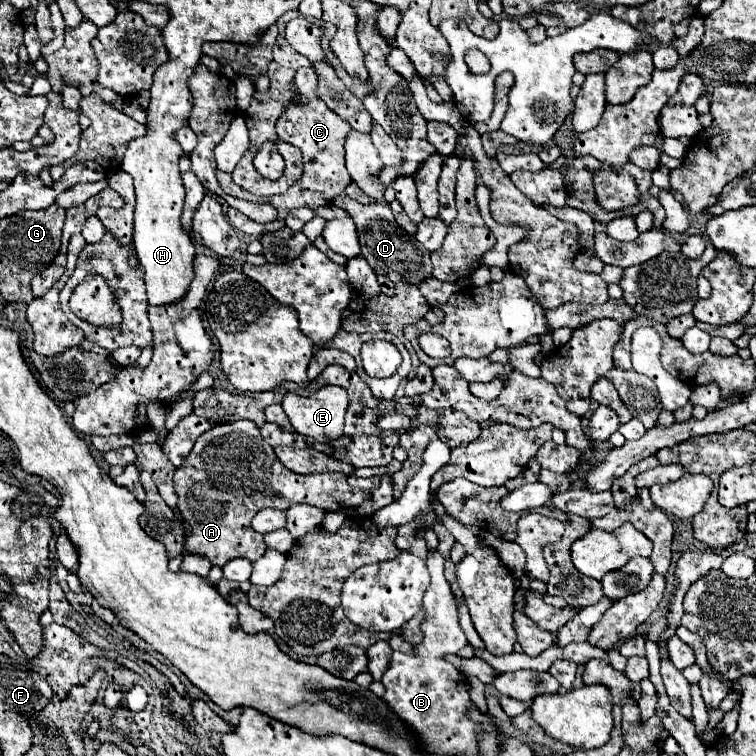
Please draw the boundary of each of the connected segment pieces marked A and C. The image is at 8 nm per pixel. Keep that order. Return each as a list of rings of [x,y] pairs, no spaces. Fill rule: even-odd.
[[[249,420],[215,424],[209,432],[201,434],[191,454],[175,470],[173,484],[179,496],[177,508],[183,522],[191,528],[185,538],[185,550],[207,556],[209,562],[219,568],[233,558],[255,562],[265,552],[263,536],[251,528],[251,518],[261,508],[287,510],[291,504],[305,502],[327,512],[337,512],[359,508],[371,498],[371,492],[351,488],[347,476],[335,472],[317,476],[297,476],[289,472]]]
[[[299,68],[295,70],[295,78],[293,78],[293,88],[295,92],[295,100],[289,102],[285,106],[285,112],[279,116],[276,124],[276,132],[278,137],[293,146],[297,146],[303,152],[303,160],[305,160],[305,168],[303,168],[303,176],[301,180],[297,180],[297,184],[293,184],[287,192],[277,194],[277,196],[253,196],[251,192],[245,192],[241,186],[237,186],[231,178],[229,172],[221,172],[217,168],[217,180],[219,186],[229,194],[229,196],[237,196],[243,200],[251,200],[251,202],[269,202],[277,208],[279,212],[279,220],[271,222],[271,224],[249,224],[249,226],[235,226],[237,230],[241,230],[243,234],[261,238],[263,234],[269,232],[277,232],[281,228],[285,228],[285,216],[289,214],[291,208],[319,208],[319,206],[329,206],[333,202],[335,196],[341,196],[343,190],[347,188],[347,184],[351,182],[349,172],[345,168],[345,136],[353,130],[349,126],[347,120],[343,120],[341,116],[337,116],[333,110],[327,108],[327,104],[317,96],[317,74],[313,68]]]

